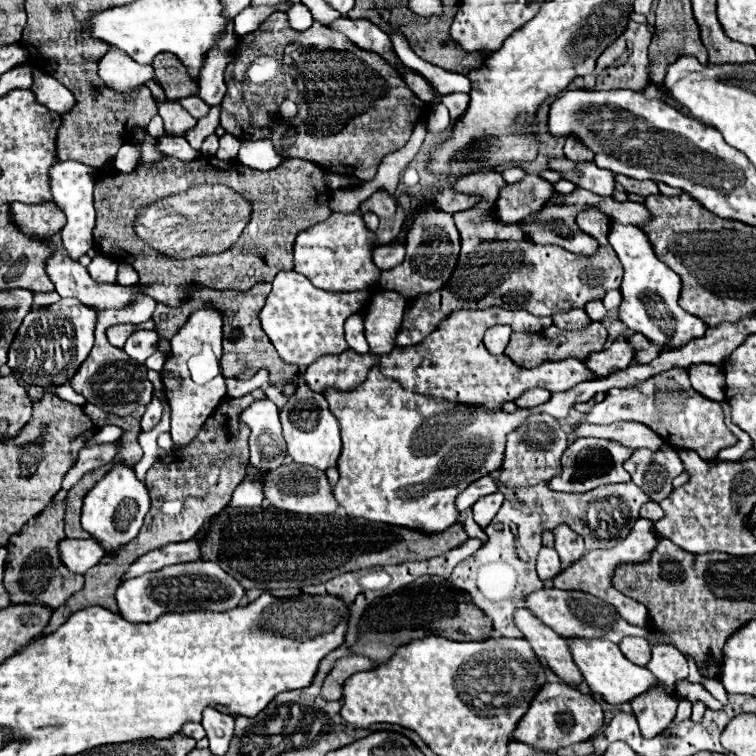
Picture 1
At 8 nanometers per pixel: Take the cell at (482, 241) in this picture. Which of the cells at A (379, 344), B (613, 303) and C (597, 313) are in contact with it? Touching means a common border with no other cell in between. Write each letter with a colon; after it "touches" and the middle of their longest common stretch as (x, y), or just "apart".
A: touches (401, 322)
B: touches (609, 291)
C: touches (591, 301)

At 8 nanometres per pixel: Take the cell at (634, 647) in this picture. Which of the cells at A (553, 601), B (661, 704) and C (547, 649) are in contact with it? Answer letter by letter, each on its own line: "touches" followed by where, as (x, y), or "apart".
A: touches (633, 636)
B: touches (650, 654)
C: apart

